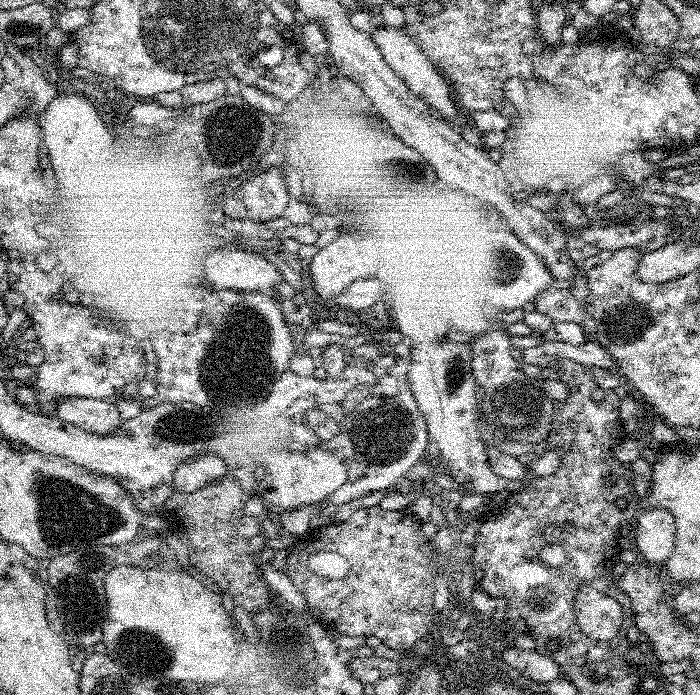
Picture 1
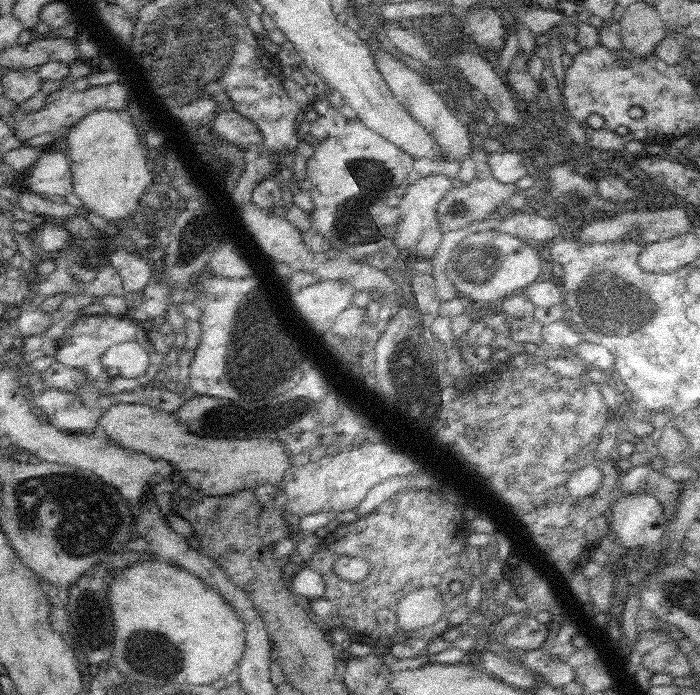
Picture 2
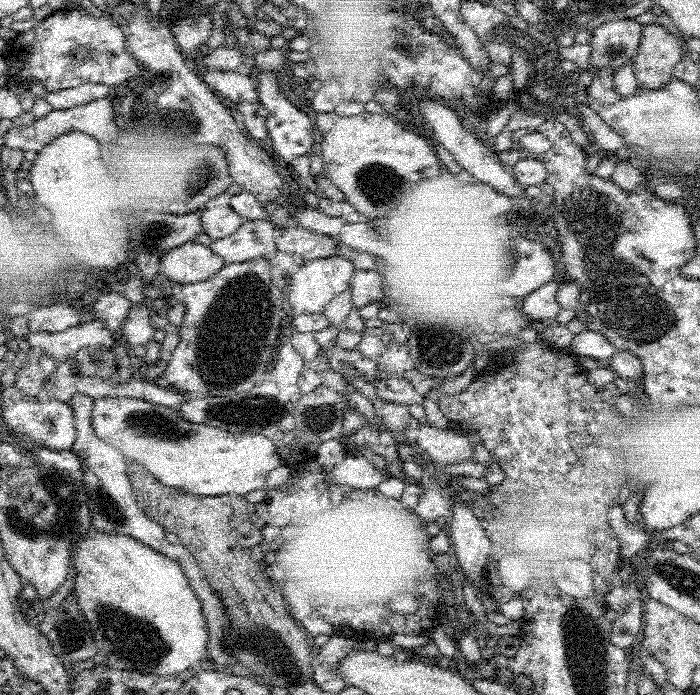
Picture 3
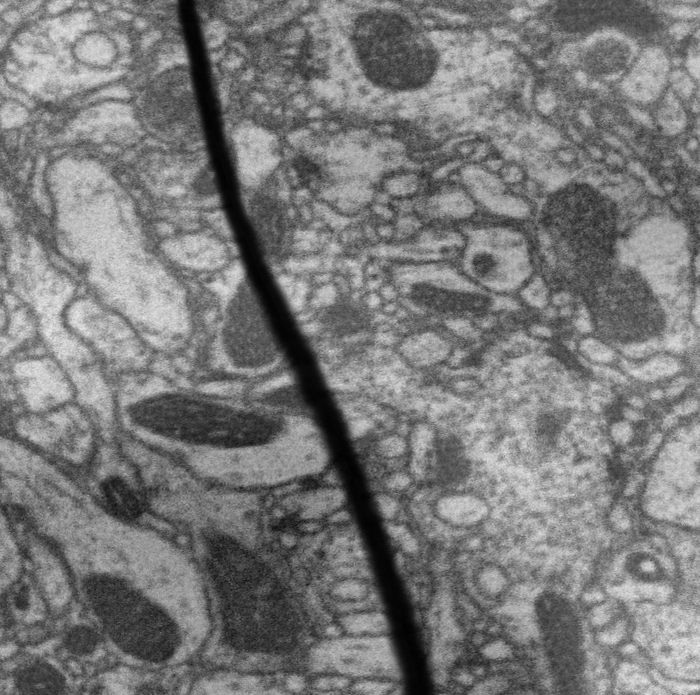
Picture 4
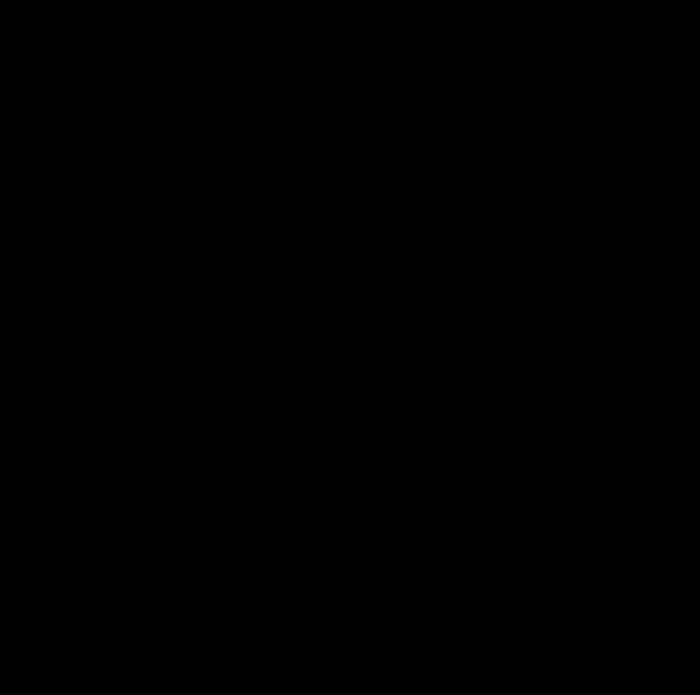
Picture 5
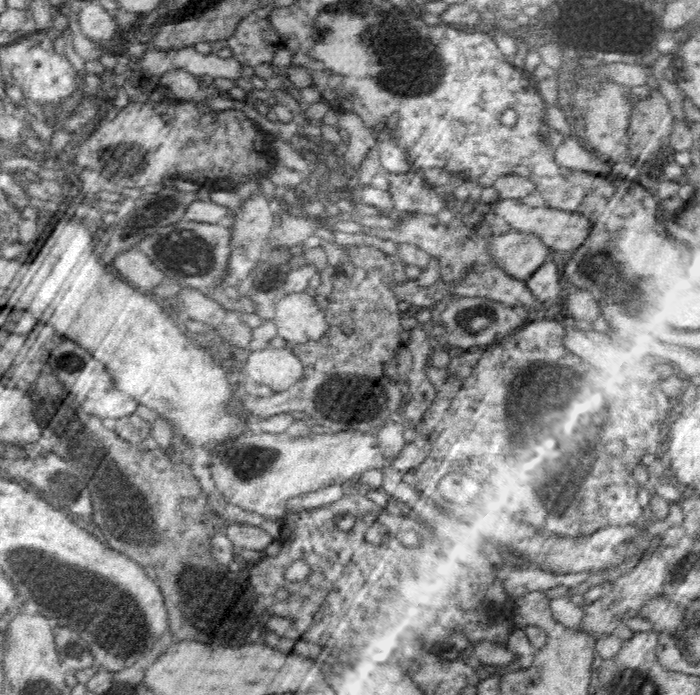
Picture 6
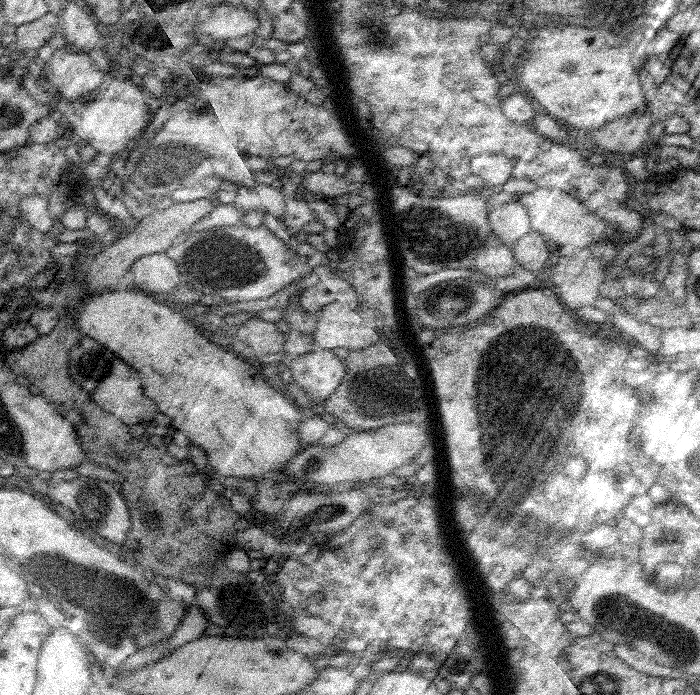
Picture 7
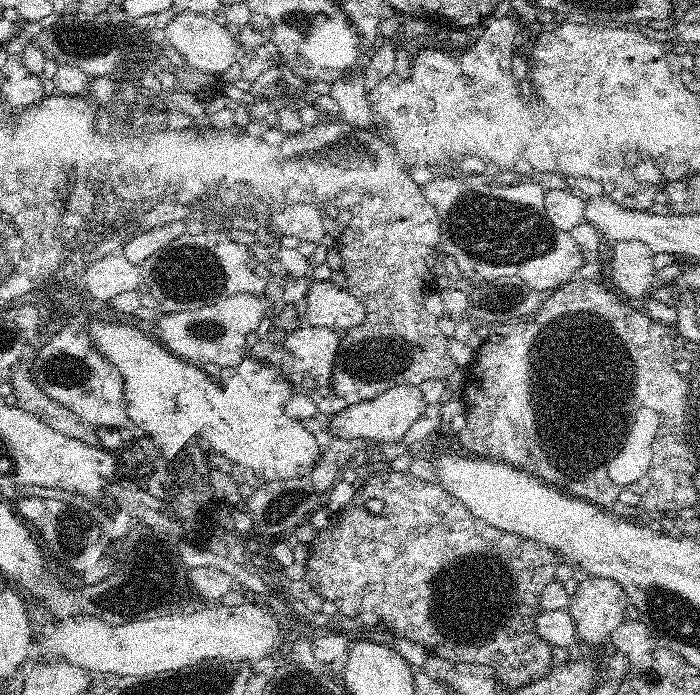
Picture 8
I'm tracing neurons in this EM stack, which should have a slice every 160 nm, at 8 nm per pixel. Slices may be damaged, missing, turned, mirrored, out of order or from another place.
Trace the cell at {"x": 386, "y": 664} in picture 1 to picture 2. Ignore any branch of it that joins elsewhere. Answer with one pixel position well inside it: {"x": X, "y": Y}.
{"x": 368, "y": 677}

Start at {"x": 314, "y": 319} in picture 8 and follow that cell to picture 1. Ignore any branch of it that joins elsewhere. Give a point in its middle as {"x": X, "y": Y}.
{"x": 352, "y": 258}

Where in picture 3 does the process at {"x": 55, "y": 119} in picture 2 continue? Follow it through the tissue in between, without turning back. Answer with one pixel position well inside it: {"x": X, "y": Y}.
{"x": 96, "y": 118}

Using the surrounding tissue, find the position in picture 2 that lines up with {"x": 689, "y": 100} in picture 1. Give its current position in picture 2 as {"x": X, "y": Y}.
{"x": 674, "y": 91}

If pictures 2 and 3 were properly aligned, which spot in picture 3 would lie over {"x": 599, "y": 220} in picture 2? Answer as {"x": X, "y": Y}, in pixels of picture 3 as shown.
{"x": 615, "y": 228}

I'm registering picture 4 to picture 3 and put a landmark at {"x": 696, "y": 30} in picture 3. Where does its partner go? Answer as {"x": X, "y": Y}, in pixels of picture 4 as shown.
{"x": 692, "y": 31}

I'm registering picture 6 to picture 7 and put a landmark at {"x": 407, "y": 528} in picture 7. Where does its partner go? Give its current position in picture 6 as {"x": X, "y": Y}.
{"x": 359, "y": 530}

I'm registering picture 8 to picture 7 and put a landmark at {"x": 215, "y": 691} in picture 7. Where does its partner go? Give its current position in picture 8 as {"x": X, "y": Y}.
{"x": 215, "y": 660}

